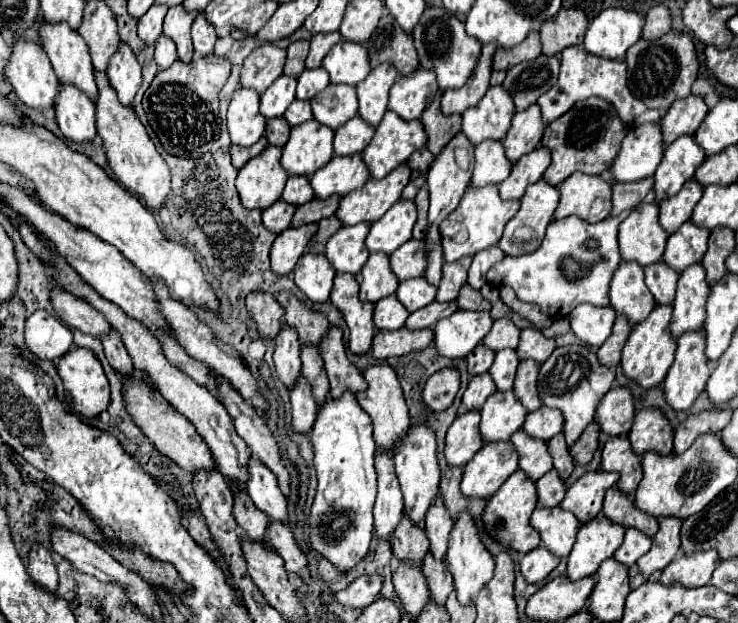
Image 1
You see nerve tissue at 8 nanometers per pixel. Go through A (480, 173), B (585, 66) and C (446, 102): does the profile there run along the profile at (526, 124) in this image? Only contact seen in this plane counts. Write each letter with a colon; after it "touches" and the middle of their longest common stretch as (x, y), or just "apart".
A: touches (505, 154)
B: touches (540, 114)
C: apart

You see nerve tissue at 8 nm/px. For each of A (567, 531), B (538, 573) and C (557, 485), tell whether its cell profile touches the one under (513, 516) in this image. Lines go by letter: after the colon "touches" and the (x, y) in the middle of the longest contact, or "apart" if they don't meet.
A: touches (533, 527)
B: touches (530, 550)
C: touches (536, 493)

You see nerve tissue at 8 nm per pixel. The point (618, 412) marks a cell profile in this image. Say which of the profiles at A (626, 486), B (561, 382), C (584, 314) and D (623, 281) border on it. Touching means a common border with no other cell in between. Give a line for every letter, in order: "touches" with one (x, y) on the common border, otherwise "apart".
A: touches (616, 436)
B: touches (600, 400)
C: apart
D: apart

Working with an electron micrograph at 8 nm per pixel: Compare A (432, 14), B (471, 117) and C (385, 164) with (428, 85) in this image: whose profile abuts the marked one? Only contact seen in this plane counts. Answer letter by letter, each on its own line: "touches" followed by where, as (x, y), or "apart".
A: touches (433, 72)
B: apart
C: touches (402, 118)

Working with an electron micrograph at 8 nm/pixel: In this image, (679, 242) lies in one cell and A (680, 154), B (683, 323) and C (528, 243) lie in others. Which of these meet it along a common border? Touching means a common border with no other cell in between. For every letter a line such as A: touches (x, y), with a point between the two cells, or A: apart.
A: apart
B: touches (689, 266)
C: apart

